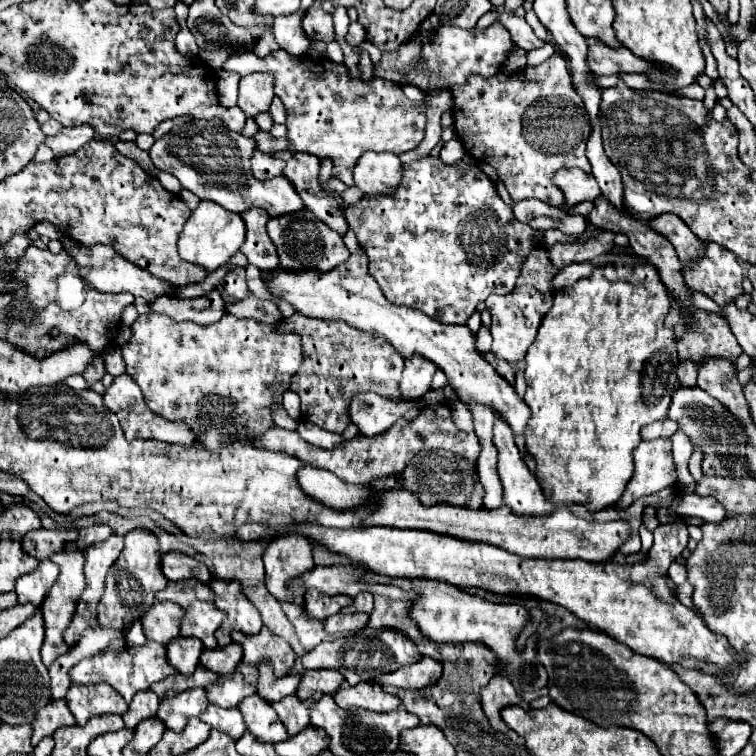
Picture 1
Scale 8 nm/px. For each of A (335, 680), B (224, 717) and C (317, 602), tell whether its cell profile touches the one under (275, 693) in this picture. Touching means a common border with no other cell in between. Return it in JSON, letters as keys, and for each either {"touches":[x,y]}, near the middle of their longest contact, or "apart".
{"A":{"touches":[298,684]},"B":"apart","C":"apart"}

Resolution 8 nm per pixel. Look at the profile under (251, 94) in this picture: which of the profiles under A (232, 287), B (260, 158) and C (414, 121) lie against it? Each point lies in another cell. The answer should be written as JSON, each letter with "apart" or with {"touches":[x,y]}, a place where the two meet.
{"A":"apart","B":"apart","C":{"touches":[264,72]}}

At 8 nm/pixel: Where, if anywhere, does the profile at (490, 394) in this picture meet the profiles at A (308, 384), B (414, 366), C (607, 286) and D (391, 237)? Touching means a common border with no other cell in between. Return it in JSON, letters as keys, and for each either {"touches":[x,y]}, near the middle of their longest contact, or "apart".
{"A":{"touches":[356,329]},"B":{"touches":[425,358]},"C":{"touches":[527,405]},"D":{"touches":[402,305]}}

